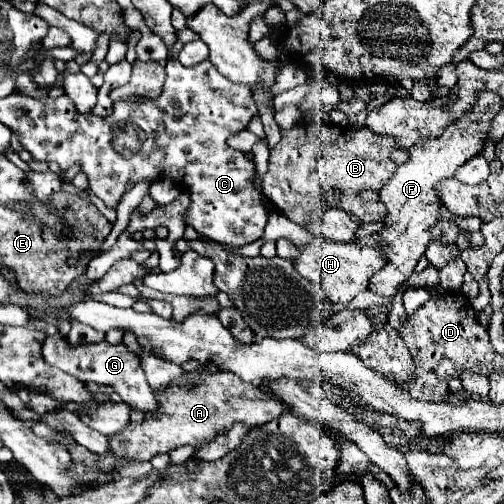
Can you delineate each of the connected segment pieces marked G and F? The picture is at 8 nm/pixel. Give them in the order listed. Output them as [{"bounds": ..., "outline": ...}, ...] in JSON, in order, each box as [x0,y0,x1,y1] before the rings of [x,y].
[{"bounds":[41,334,157,412],"outline":[[[55,334],[55,336],[45,338],[41,354],[43,354],[45,362],[49,362],[51,366],[55,366],[55,368],[59,368],[59,370],[63,370],[75,378],[81,378],[83,382],[95,382],[95,384],[111,386],[113,392],[119,394],[121,400],[127,402],[131,408],[137,408],[141,412],[157,410],[157,400],[153,396],[153,390],[149,388],[145,372],[141,370],[139,356],[135,352],[131,352],[123,342],[109,344],[107,340],[101,340],[95,344],[71,346],[67,342],[67,338]]]},{"bounds":[369,90,501,300],"outline":[[[481,90],[477,94],[475,104],[453,124],[449,124],[437,138],[425,138],[419,140],[413,148],[409,148],[409,160],[397,168],[395,176],[387,186],[381,188],[379,200],[385,204],[385,224],[377,232],[377,238],[381,240],[379,250],[385,256],[385,266],[369,280],[369,290],[393,300],[395,292],[401,288],[403,282],[411,276],[411,272],[417,266],[417,260],[425,254],[429,244],[429,232],[435,226],[435,222],[441,220],[439,216],[439,198],[433,186],[441,178],[451,178],[459,166],[463,166],[467,160],[481,154],[483,146],[489,142],[491,132],[491,120],[501,110],[501,96],[489,90]]]}]

